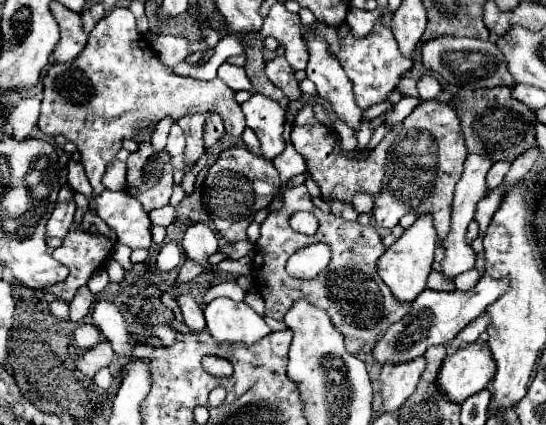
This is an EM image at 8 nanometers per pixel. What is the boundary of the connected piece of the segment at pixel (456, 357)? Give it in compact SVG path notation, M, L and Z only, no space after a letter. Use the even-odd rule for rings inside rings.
M470 343L444 359L438 385L442 385L442 391L450 401L460 403L482 391L494 379L494 373L496 363L488 347L482 343Z

